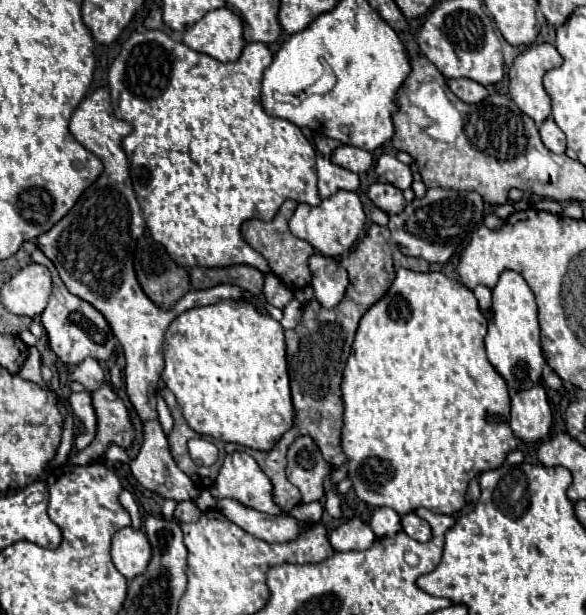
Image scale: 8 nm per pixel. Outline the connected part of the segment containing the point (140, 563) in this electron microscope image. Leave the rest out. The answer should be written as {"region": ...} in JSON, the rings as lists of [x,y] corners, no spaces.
{"region":[[[133,527],[119,529],[111,539],[113,565],[127,577],[133,579],[147,569],[151,557],[149,541],[143,531]]]}

